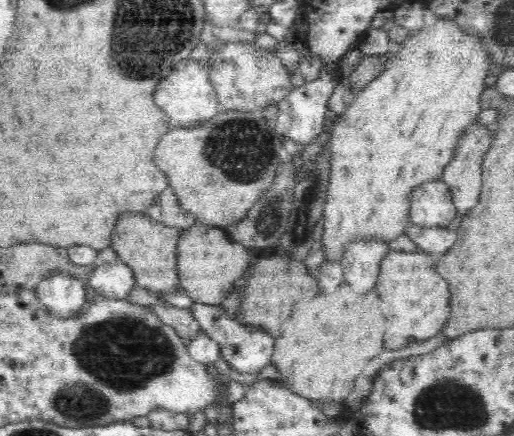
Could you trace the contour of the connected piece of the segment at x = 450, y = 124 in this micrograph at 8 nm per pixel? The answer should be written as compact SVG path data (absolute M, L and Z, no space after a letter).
M438 17L437 23L433 25L424 24L420 30L411 33L401 42L398 52L388 52L386 56L385 72L378 74L364 90L357 94L350 106L339 116L331 131L328 142L330 182L328 182L328 196L326 196L323 208L322 221L324 228L321 239L326 262L338 262L344 256L344 248L354 240L376 238L389 243L406 233L406 228L408 228L410 222L411 193L418 186L423 185L424 182L441 178L444 167L452 160L459 138L466 129L472 128L474 122L479 121L479 114L482 110L480 108L480 94L485 90L484 81L489 76L490 69L493 68L492 55L490 55L490 51L484 49L481 40L477 36L470 36L462 32L462 29L453 20L445 17Z

